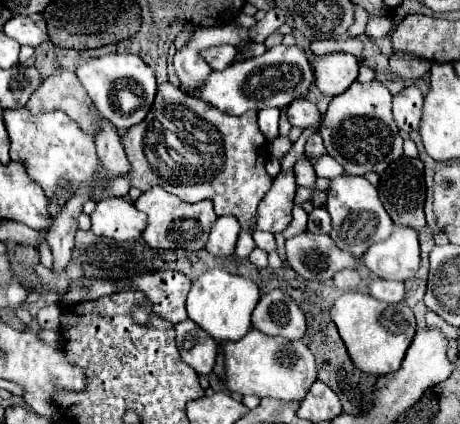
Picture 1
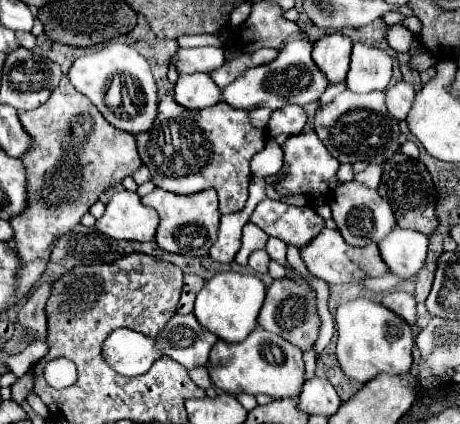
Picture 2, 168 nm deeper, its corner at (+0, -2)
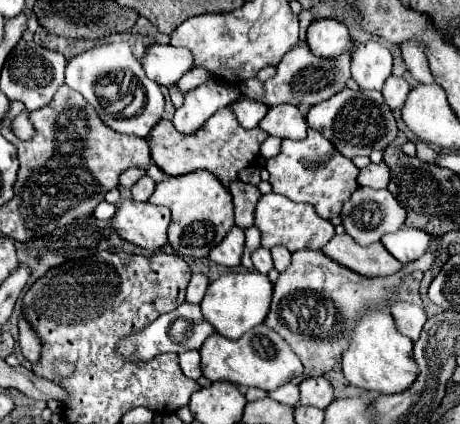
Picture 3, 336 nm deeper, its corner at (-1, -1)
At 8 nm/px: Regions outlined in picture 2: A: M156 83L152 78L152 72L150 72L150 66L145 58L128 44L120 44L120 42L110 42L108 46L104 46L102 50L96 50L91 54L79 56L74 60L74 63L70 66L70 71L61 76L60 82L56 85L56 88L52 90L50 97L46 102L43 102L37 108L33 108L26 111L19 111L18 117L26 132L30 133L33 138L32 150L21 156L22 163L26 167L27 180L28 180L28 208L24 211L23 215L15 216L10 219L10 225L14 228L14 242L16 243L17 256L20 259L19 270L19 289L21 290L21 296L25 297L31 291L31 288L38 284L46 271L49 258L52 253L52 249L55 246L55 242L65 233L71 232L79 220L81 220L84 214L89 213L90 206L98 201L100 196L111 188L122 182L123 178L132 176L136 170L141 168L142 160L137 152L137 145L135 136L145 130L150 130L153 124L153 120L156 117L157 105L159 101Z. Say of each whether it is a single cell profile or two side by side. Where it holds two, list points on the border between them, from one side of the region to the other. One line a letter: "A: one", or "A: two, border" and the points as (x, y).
A: two, border (67, 74), (69, 82), (91, 101), (111, 125), (120, 130), (128, 131), (134, 137)

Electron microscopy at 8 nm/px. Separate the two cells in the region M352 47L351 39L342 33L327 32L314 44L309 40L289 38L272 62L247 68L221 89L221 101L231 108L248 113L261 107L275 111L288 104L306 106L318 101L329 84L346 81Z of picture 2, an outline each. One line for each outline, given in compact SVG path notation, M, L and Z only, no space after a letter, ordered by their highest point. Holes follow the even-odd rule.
M327 32L314 42L311 57L329 84L345 82L351 62L353 42L342 33Z
M289 38L272 62L247 68L221 89L221 101L231 108L246 110L248 113L261 107L275 111L288 104L306 106L306 104L318 101L329 82L312 60L312 45L313 43L309 40Z

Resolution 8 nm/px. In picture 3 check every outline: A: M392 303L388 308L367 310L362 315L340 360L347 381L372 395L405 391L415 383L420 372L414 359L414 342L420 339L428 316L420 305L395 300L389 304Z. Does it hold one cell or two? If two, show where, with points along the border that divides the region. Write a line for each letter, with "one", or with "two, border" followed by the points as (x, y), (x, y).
A: two, border (388, 308), (396, 328), (414, 341)

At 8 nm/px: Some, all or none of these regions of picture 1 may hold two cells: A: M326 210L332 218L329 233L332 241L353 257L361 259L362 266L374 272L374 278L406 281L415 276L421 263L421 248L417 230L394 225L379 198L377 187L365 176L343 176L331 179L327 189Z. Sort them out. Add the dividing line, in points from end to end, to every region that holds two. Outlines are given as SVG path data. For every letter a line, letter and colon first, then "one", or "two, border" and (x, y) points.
A: two, border (394, 225), (389, 236), (374, 243), (361, 258)

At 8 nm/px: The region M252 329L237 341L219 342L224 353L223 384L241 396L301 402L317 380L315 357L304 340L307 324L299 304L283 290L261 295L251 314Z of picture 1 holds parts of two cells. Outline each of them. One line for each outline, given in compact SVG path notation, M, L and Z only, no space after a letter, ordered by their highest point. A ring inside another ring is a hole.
M272 289L261 295L251 314L251 326L260 330L260 333L268 336L282 336L287 340L304 339L307 330L305 313L301 310L300 305L291 298L291 295L285 294L283 290L279 289Z
M256 328L250 329L237 341L219 342L224 353L223 384L229 393L241 396L301 402L317 380L315 357L306 340L287 340L282 336L268 336Z

